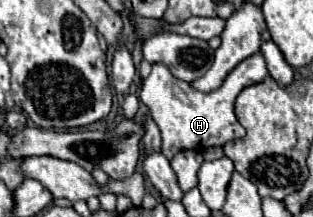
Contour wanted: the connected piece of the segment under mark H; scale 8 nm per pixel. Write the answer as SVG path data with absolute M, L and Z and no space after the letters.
M254 53L240 61L234 71L226 75L222 85L210 93L202 93L192 85L186 85L186 81L176 79L174 75L170 75L168 67L152 65L152 73L142 81L139 98L148 109L154 111L154 121L162 133L162 153L172 159L178 151L184 149L200 151L214 145L222 147L232 139L244 137L244 127L234 115L234 99L244 87L260 83L264 77L268 77L268 69L260 53Z

